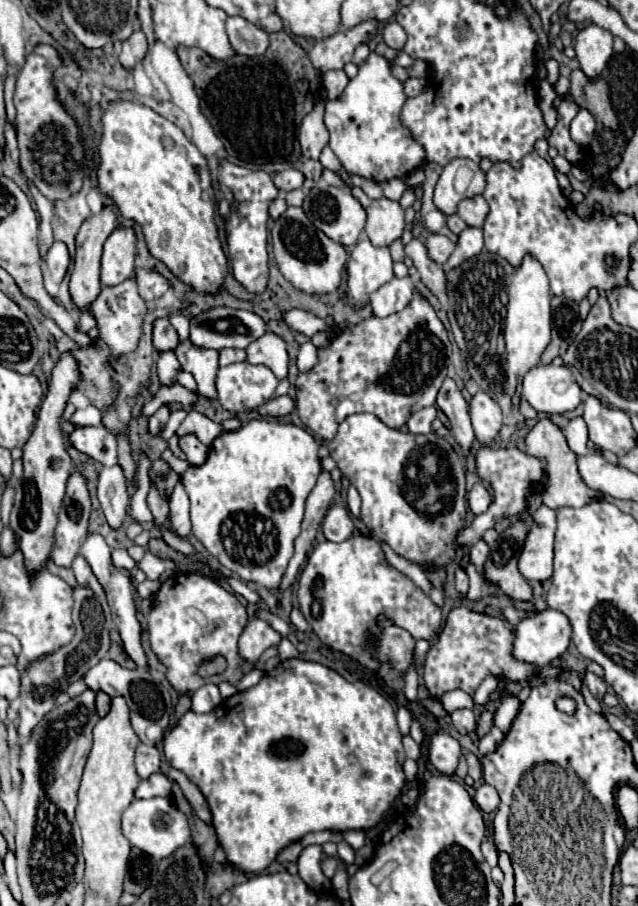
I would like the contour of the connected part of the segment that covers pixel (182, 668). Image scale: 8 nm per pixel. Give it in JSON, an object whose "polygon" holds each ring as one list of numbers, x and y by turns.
{"polygon":[[175,574,165,580,153,596,151,614,147,616,151,648,167,666,167,680,179,696,191,696,205,684,205,680,197,676,197,670,203,662,209,662,215,656,223,656,227,660,227,670,217,682,229,682,235,686,247,672,255,668,255,664,243,660,237,650,237,640,245,624,247,610,235,598,235,594,201,574]]}

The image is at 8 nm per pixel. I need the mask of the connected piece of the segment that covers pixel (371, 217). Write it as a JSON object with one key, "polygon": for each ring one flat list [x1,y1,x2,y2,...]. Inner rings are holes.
{"polygon":[[351,188,353,196,361,202,361,206,367,212,367,224,365,232,375,246,391,246,397,238,401,238,405,230,405,218,403,208,399,202,393,202,389,198,371,200,361,188]]}

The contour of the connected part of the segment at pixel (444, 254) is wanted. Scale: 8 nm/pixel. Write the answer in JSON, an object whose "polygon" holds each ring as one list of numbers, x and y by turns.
{"polygon":[[429,234,425,246,427,246,429,258,435,260,437,264,445,264,449,260,451,252,455,250,455,244,443,234]]}

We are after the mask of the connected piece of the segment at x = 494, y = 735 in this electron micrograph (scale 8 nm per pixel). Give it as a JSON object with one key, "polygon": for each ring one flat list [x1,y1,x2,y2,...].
{"polygon":[[491,728,491,732,479,740,479,752,481,752,483,756,495,752,497,746,503,742,503,738,505,738,505,734,503,734,499,728]]}

